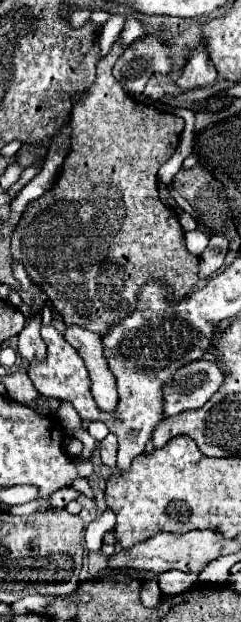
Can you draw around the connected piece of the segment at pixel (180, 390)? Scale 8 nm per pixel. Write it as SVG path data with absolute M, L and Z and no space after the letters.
M199 359L181 367L175 377L163 387L165 415L177 415L189 409L203 407L225 381L225 371L217 361Z

